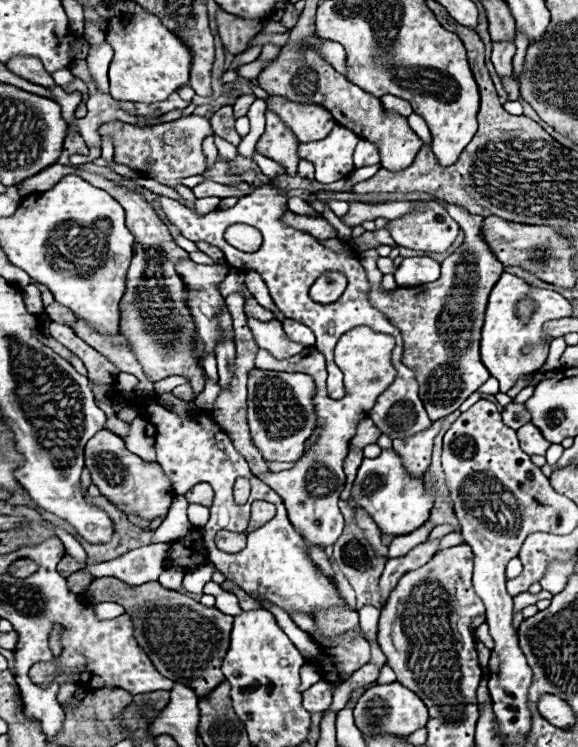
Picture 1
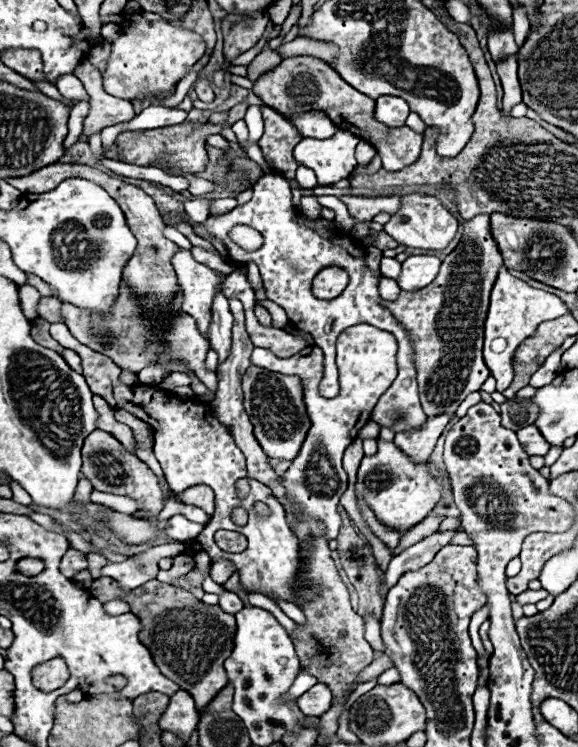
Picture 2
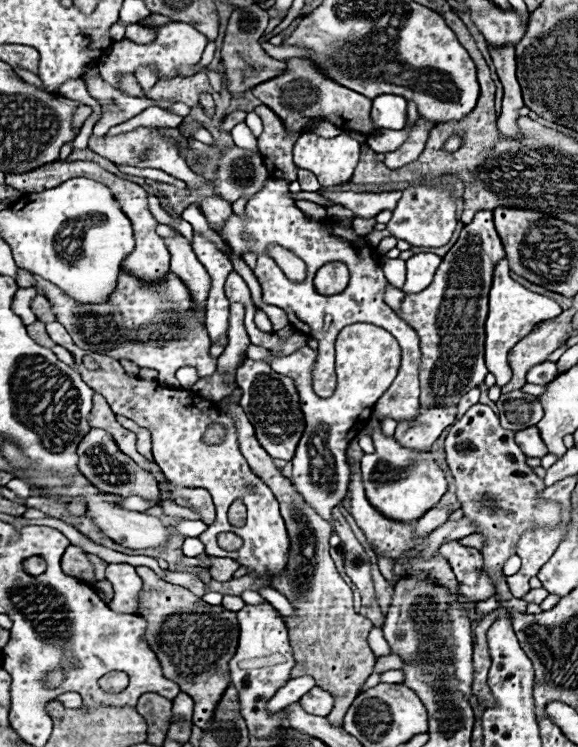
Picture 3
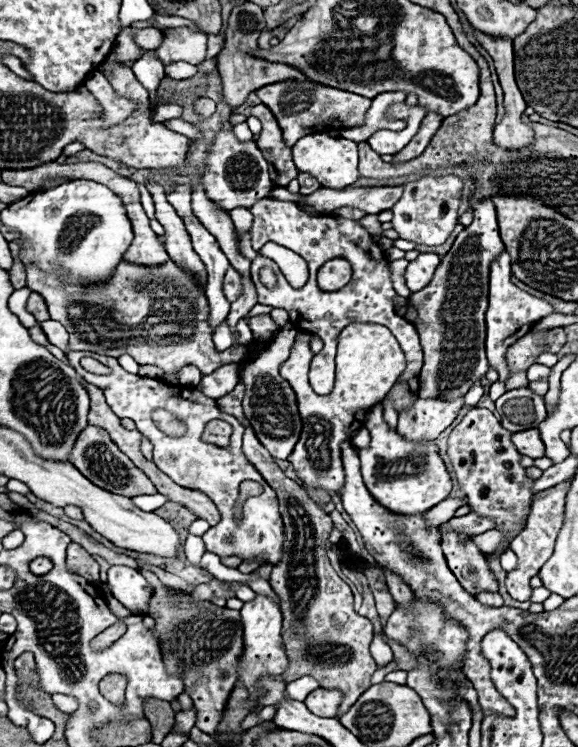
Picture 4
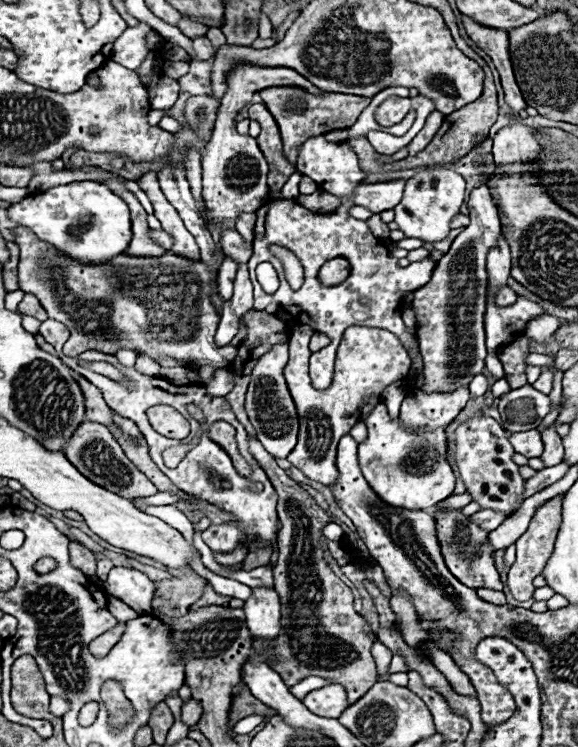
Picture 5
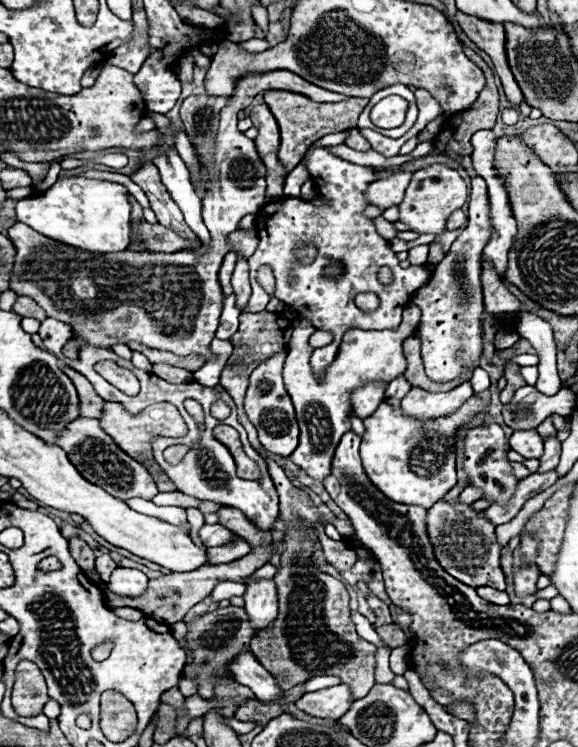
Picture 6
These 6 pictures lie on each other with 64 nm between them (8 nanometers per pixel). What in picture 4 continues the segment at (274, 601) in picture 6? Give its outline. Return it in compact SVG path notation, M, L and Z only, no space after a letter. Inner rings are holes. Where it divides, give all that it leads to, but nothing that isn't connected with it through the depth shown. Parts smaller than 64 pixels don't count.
M256 594L254 600L246 602L240 610L244 624L244 654L238 662L238 686L250 690L250 704L258 704L258 692L254 690L260 676L282 676L288 658L282 648L282 612L280 606L270 598Z

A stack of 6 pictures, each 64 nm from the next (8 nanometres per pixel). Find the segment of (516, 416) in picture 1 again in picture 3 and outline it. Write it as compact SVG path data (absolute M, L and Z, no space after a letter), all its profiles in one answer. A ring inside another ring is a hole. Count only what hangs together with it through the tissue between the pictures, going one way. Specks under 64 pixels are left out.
M512 390L508 394L502 394L496 406L500 422L508 424L506 428L514 432L536 426L544 416L544 408L538 402L538 398L522 390Z

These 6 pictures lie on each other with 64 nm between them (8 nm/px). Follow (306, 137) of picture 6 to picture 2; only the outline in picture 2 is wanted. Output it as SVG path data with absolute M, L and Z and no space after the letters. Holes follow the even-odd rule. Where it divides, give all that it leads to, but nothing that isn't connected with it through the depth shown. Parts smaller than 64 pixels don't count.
M312 56L286 58L278 68L262 74L254 82L252 90L264 104L284 114L286 118L296 112L310 112L310 110L326 112L340 130L348 130L360 136L362 140L374 144L378 154L382 156L382 164L386 170L400 170L402 166L412 164L420 156L424 134L414 132L408 126L388 128L386 124L380 124L374 118L374 100L364 96L362 92L356 92L350 84L344 84L344 80L340 80L340 76L318 58Z

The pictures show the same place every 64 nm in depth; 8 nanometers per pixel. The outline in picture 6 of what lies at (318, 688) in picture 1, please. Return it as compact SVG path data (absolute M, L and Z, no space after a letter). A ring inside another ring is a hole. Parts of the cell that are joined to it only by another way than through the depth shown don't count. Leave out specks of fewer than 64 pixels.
M338 684L338 686L330 686L324 690L316 690L316 692L306 692L298 702L296 708L308 716L316 716L316 718L330 718L330 720L338 720L340 716L344 716L344 712L348 712L348 708L352 706L352 692L348 684Z

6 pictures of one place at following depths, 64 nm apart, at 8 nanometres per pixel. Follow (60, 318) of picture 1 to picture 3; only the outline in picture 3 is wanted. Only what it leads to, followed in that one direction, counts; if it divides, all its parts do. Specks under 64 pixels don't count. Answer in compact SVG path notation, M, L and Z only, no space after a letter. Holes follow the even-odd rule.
M36 294L36 300L32 304L32 310L34 310L34 314L38 316L40 322L52 322L52 320L56 320L54 314L52 314L52 304L42 294Z

